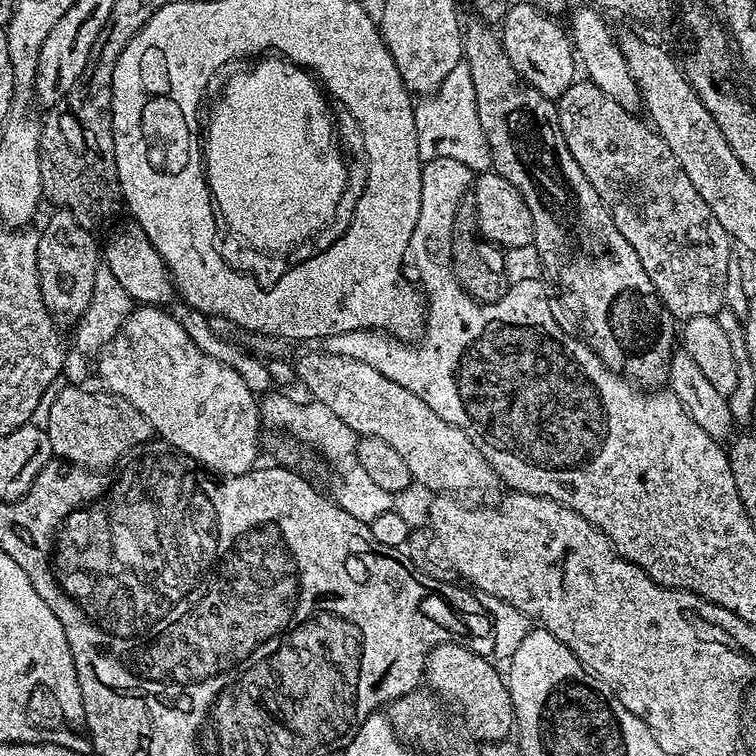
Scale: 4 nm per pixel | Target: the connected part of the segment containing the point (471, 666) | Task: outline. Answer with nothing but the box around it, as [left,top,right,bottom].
[426,644,514,741]

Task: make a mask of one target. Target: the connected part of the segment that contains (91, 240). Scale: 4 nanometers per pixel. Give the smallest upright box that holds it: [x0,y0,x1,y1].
[38,210,102,321]

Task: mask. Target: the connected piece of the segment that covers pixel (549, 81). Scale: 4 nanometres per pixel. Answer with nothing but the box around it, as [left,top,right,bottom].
[502,2,578,102]

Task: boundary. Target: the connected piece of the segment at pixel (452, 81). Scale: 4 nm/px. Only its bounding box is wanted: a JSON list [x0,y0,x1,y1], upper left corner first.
[415,62,492,174]

